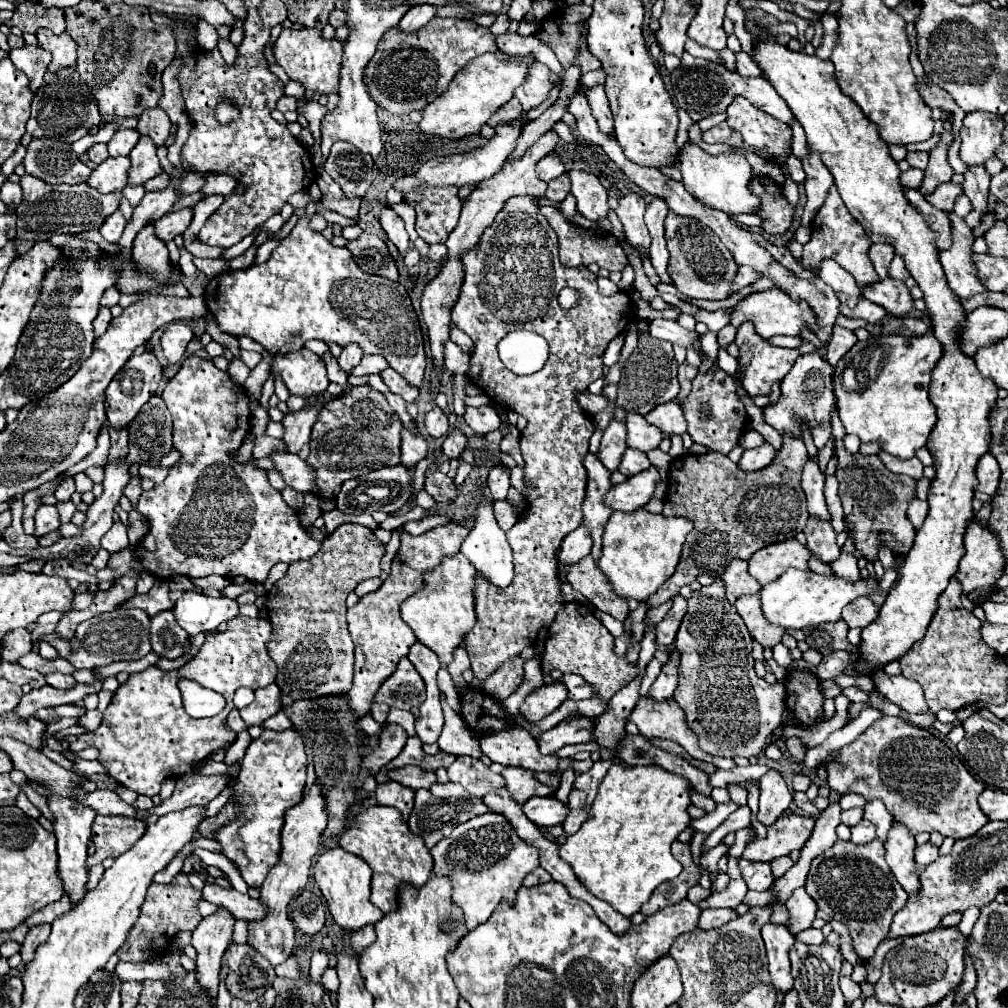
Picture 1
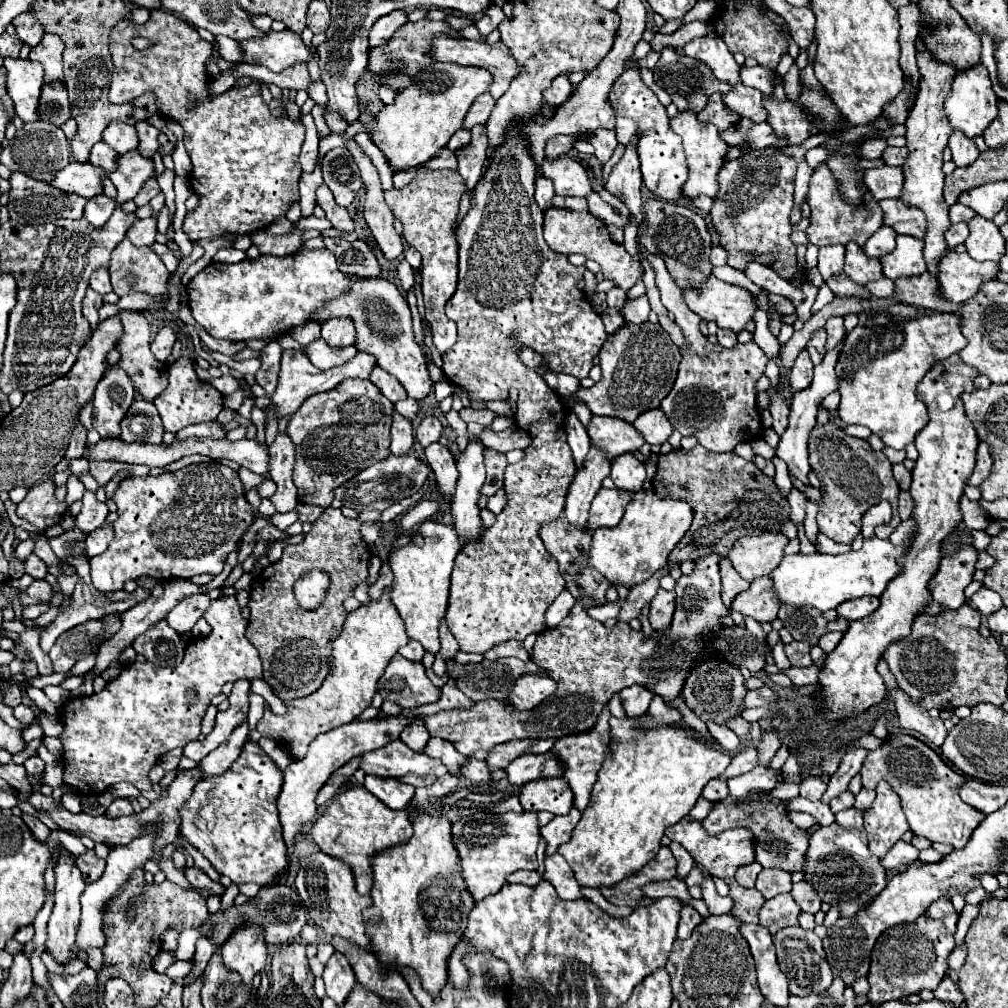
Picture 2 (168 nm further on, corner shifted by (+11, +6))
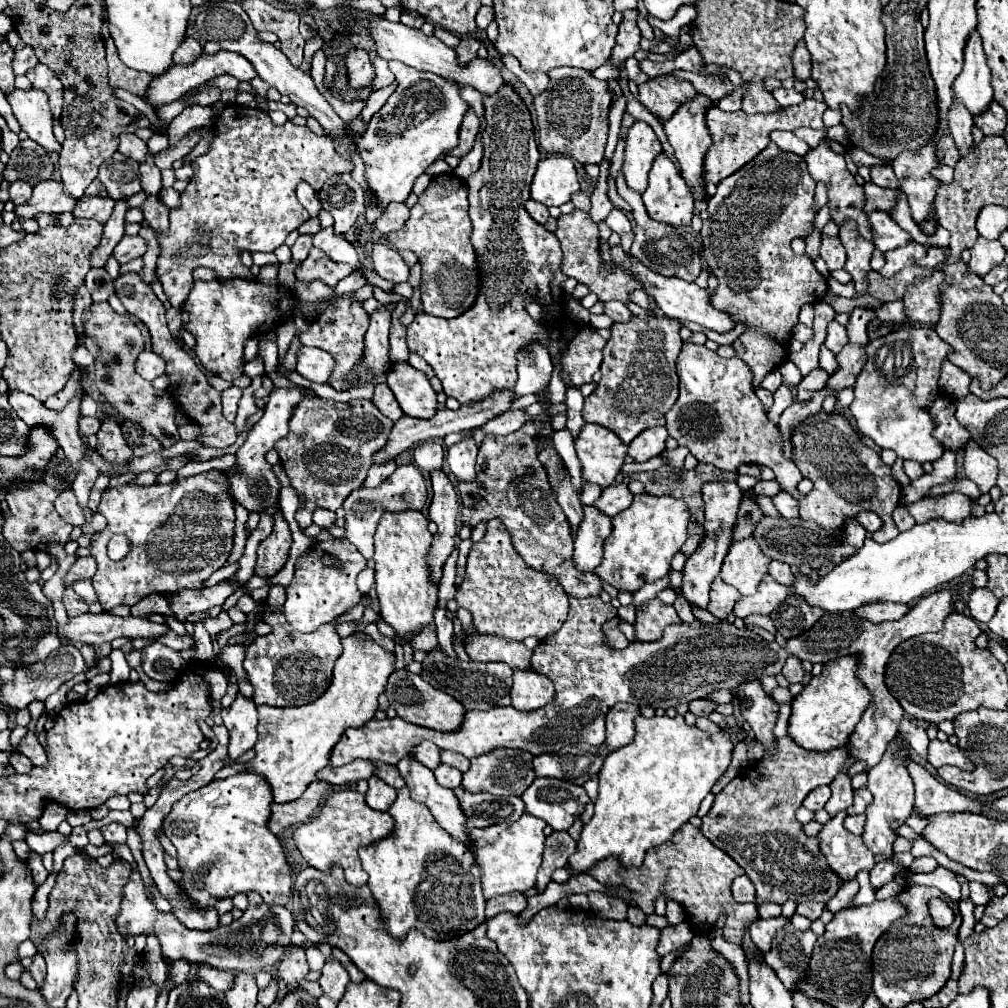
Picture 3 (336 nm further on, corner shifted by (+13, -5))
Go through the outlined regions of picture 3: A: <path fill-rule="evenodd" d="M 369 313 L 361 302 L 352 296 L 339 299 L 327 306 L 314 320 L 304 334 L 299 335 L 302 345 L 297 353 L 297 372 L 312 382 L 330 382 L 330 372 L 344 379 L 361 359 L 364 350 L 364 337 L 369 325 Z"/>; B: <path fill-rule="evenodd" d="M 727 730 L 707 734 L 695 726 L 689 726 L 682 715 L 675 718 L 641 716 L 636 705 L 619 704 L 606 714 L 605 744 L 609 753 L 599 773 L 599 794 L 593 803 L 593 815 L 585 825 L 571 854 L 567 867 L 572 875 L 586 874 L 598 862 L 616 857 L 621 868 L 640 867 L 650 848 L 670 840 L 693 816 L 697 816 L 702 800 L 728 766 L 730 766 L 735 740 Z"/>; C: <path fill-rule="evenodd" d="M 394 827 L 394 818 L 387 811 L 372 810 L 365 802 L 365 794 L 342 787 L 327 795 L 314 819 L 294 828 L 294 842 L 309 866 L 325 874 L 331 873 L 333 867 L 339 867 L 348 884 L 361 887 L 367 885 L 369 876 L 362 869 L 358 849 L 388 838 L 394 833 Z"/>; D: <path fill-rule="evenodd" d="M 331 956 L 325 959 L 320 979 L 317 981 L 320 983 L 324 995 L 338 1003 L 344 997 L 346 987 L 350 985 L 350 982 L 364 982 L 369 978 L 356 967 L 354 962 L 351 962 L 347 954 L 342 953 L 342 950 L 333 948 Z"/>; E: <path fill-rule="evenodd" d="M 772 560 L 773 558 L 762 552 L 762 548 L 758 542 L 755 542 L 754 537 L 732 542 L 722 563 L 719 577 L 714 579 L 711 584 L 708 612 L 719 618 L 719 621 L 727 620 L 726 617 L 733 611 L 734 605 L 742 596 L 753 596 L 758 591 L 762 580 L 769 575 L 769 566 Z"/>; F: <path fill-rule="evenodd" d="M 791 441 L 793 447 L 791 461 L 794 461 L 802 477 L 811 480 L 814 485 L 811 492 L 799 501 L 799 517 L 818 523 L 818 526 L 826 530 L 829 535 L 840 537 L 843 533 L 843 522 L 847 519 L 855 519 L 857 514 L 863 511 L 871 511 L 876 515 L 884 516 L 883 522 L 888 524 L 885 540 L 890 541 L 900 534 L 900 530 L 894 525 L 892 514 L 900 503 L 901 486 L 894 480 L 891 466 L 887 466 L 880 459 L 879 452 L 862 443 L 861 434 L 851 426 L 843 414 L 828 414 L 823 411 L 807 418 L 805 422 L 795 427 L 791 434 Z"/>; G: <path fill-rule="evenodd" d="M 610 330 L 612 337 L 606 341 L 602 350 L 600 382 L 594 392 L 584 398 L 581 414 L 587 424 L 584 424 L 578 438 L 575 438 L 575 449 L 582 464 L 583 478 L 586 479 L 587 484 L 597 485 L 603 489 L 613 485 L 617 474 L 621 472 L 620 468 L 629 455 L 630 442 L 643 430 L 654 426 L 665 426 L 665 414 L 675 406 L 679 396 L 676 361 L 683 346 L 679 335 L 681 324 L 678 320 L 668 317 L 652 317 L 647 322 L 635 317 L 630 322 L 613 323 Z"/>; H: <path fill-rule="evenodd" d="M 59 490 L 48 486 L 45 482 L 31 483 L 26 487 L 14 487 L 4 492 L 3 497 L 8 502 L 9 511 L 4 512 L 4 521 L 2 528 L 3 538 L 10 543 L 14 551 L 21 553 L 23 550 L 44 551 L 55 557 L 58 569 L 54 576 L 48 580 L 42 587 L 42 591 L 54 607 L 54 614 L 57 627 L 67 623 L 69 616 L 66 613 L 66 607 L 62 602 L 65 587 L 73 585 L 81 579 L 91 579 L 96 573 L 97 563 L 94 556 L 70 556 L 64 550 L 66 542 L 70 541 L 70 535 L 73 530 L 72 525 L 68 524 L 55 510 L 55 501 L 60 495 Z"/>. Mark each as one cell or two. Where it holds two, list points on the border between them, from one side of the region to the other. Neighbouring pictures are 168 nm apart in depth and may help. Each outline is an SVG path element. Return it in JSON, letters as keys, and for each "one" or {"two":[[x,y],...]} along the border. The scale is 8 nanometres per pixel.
{"A":{"two":[[302,345],[324,349],[334,361],[334,372]]},"B":{"two":[[640,716],[633,721],[634,735],[631,740],[625,745],[609,751]]},"C":"one","D":{"two":[[332,957],[344,968],[351,981]]},"E":{"two":[[719,577],[732,586],[741,596]]},"F":"one","G":{"two":[[587,423],[603,425],[613,431],[627,445]]},"H":{"two":[[77,558],[62,579],[62,583],[65,586]]}}

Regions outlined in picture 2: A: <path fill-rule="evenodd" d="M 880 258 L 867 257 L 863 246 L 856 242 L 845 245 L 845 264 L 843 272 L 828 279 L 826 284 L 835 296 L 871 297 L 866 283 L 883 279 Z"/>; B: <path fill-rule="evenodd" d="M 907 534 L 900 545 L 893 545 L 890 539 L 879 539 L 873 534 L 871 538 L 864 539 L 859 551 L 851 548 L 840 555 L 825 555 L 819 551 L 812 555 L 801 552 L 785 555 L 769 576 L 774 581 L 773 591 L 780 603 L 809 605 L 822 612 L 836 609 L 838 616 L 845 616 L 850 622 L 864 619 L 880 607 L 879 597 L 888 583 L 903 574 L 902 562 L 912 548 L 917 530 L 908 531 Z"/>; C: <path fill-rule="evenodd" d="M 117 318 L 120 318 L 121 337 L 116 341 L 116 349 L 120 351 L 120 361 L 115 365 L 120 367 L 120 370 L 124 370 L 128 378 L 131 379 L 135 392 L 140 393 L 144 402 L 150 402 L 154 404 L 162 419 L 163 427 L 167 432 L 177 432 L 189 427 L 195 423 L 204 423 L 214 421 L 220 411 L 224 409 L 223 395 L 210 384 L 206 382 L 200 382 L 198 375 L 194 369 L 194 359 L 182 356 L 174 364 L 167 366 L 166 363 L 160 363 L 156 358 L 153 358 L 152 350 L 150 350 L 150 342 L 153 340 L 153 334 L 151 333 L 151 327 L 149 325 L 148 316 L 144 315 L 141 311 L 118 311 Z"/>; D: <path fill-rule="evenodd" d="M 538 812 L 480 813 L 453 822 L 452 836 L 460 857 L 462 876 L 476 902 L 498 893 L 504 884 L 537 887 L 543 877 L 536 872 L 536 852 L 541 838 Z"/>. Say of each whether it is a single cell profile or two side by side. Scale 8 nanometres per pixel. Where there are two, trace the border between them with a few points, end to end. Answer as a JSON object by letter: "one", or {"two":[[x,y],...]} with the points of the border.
{"A":{"two":[[842,272],[854,282],[864,286]]},"B":{"two":[[878,597],[875,595],[864,595],[859,598],[851,598],[841,602],[835,608]]},"C":{"two":[[169,366],[166,369],[168,384],[154,400],[154,403]]},"D":{"two":[[535,870],[515,870],[505,879],[505,883]]}}

